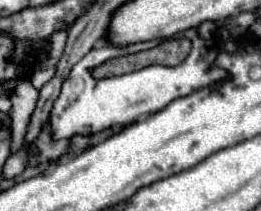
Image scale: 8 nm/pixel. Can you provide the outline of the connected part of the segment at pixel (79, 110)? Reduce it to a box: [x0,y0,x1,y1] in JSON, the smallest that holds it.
[49,29,227,141]

